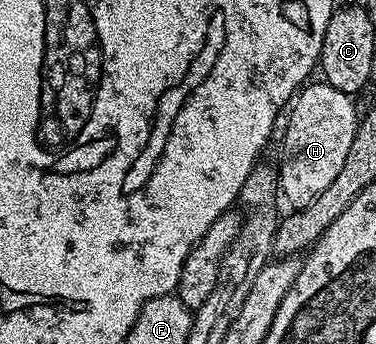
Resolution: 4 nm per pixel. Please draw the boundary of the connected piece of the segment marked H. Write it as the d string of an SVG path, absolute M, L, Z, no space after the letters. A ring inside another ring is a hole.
M309 82L298 91L291 107L288 109L289 125L285 128L285 157L279 164L279 192L294 209L300 210L339 175L343 170L343 161L351 150L351 142L355 142L359 108L353 105L354 97L343 90L335 90L335 86L324 82Z

